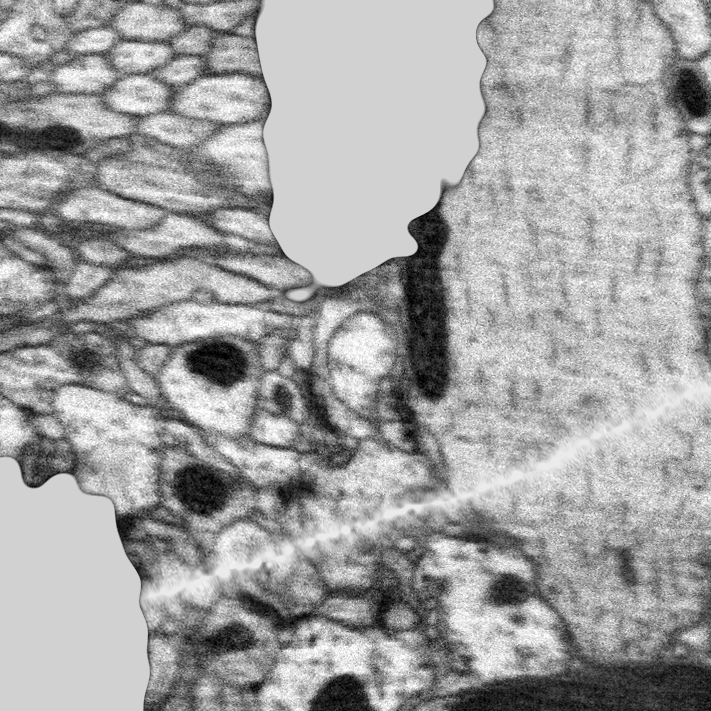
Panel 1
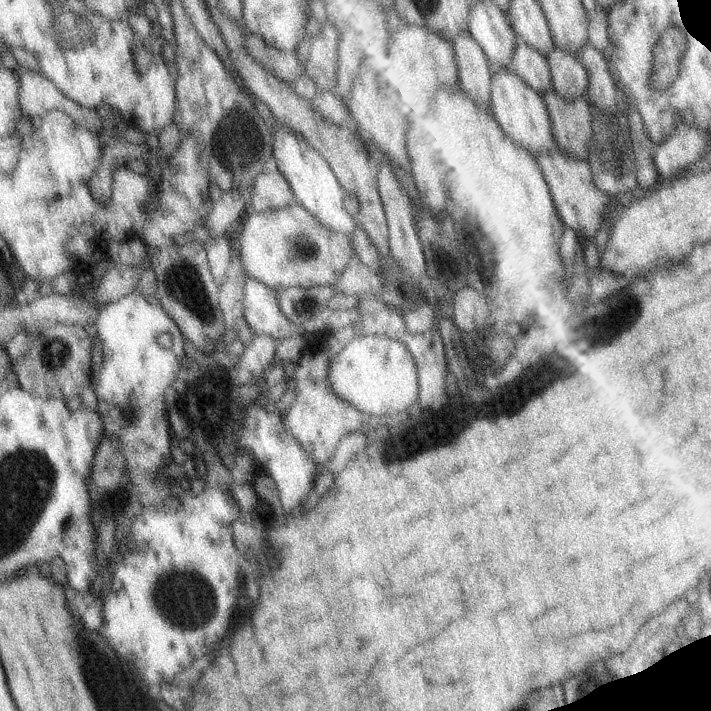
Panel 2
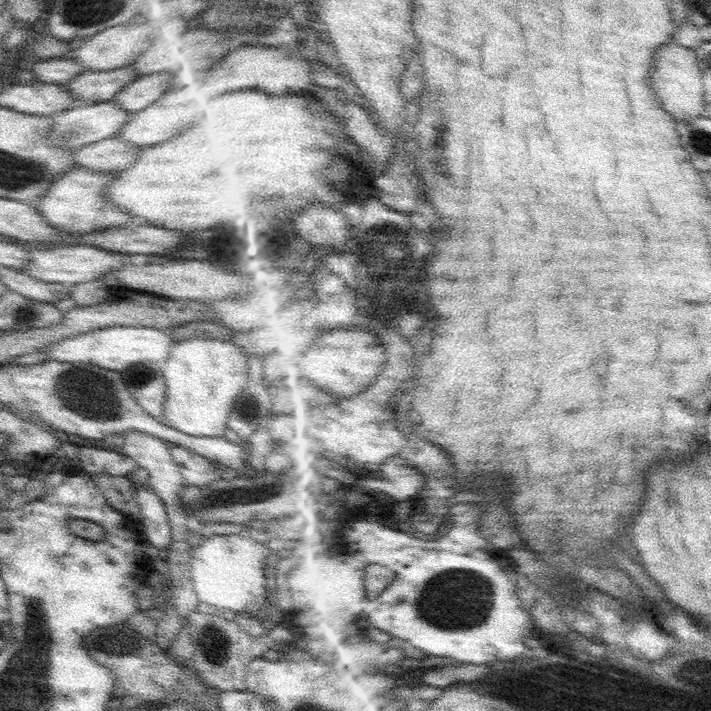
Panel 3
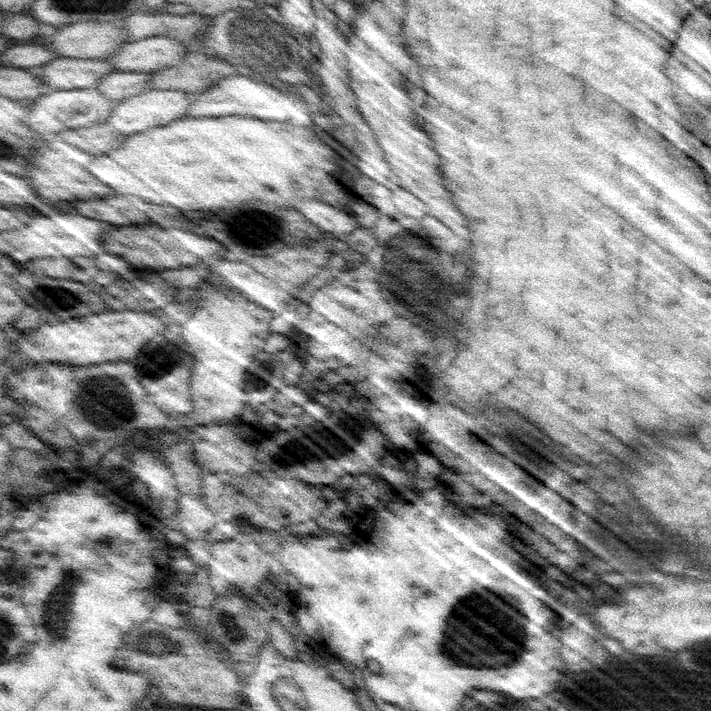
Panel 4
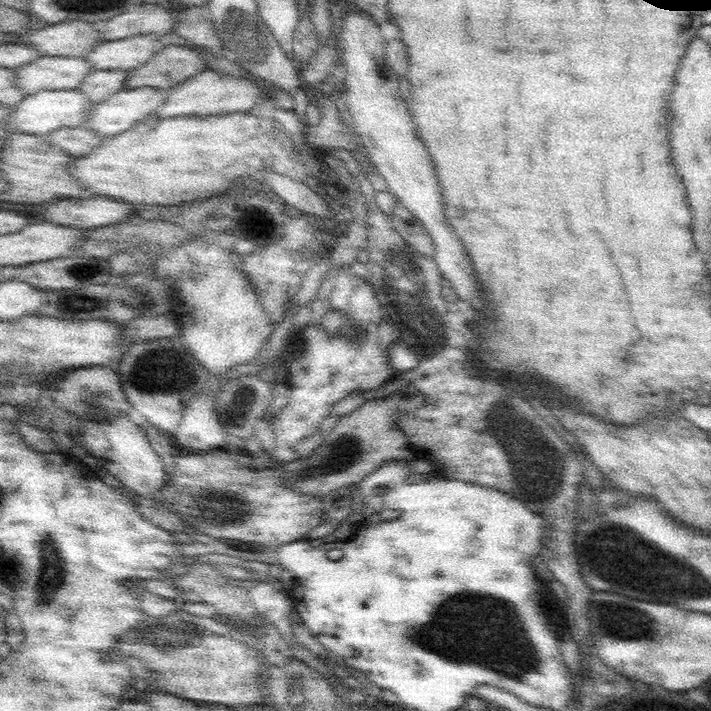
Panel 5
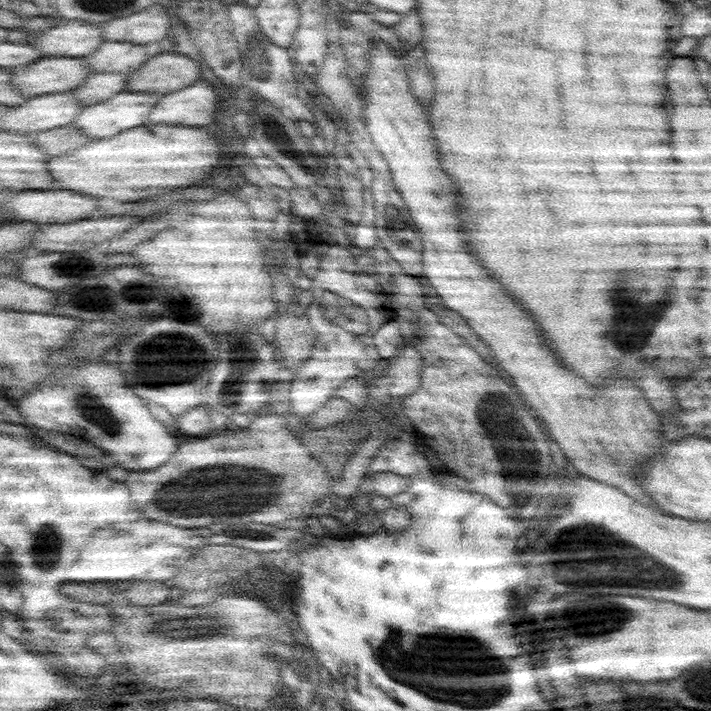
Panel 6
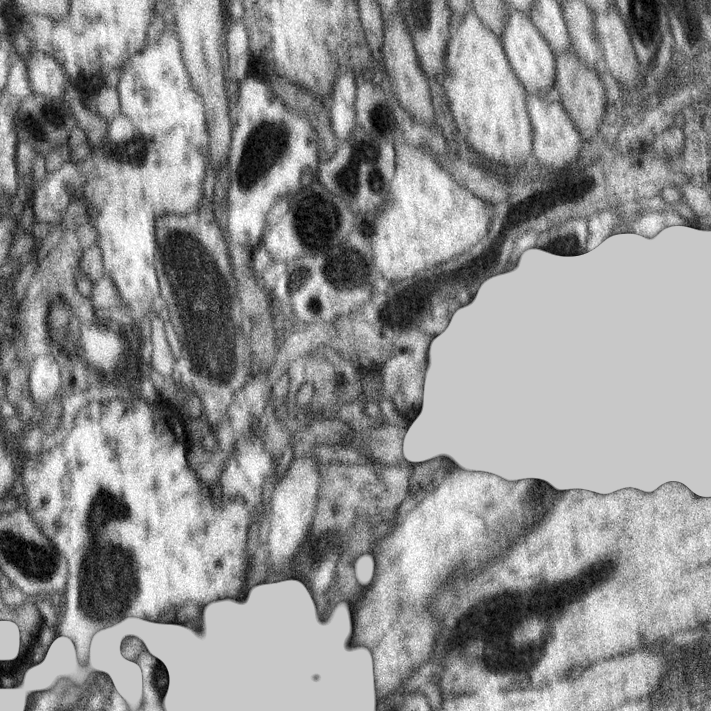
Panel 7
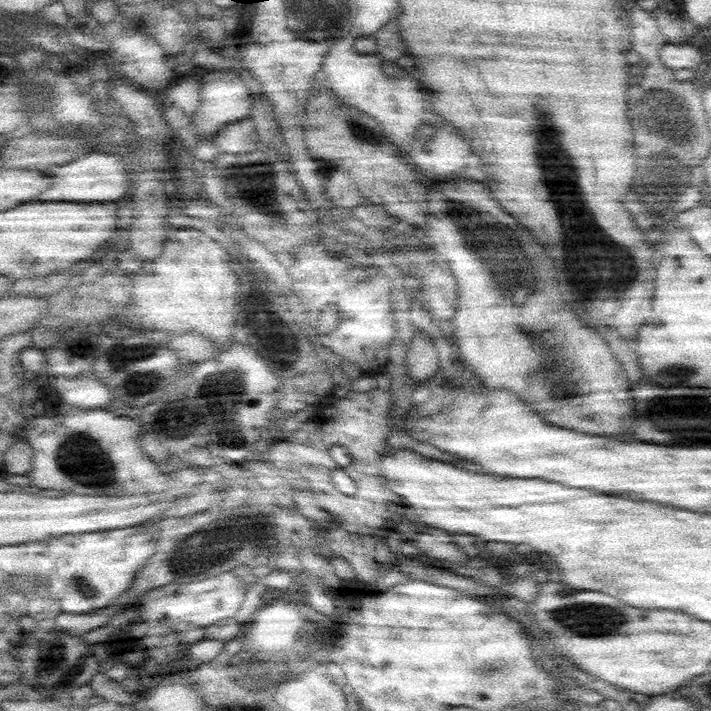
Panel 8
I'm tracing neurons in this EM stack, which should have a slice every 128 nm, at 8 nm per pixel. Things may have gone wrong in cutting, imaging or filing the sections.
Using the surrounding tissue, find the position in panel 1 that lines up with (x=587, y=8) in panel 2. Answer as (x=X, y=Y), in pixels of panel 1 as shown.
(x=126, y=0)

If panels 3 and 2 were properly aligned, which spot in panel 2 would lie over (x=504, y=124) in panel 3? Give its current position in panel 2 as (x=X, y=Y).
(x=628, y=385)

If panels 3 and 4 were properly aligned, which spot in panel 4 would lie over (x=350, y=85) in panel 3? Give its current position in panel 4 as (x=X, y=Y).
(x=360, y=114)

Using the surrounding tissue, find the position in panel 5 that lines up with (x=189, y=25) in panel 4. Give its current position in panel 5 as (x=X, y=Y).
(x=185, y=16)

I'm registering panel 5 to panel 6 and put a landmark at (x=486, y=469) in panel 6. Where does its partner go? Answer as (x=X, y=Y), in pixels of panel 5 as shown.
(x=490, y=466)

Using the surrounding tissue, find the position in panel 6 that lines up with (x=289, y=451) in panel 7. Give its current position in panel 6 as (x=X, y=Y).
(x=402, y=433)

